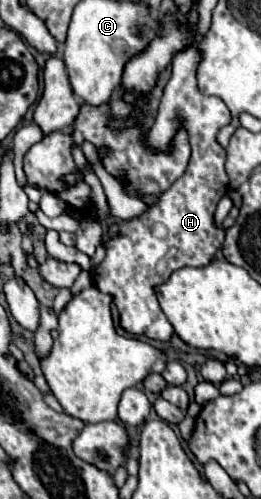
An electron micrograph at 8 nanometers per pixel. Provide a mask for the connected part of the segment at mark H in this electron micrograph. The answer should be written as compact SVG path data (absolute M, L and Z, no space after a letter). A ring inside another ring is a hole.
M197 46L183 50L173 58L173 76L163 90L163 98L159 104L159 112L155 124L151 126L145 148L155 152L171 152L171 140L177 134L177 128L183 126L187 130L191 158L185 174L173 182L171 188L159 194L157 202L147 208L141 216L131 220L123 220L121 224L111 224L105 238L105 260L97 266L93 280L101 292L113 294L115 306L121 312L121 326L131 334L145 334L153 340L169 340L173 336L173 326L163 314L159 300L155 296L155 288L171 276L171 272L183 266L207 266L221 242L225 238L223 228L213 222L213 214L219 198L227 192L227 172L225 172L225 150L215 140L221 126L231 122L231 114L227 106L215 96L203 96L197 90L195 70L199 62ZM163 222L169 230L167 238L159 240L151 236L151 224Z

